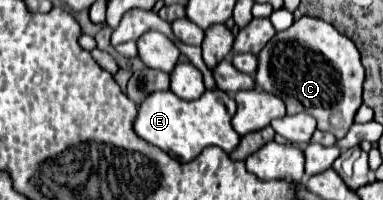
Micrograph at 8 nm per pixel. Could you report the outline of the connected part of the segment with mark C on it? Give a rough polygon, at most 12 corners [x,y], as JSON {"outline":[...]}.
{"outline":[[301,16],[257,58],[257,86],[337,140],[361,106],[359,50]]}

